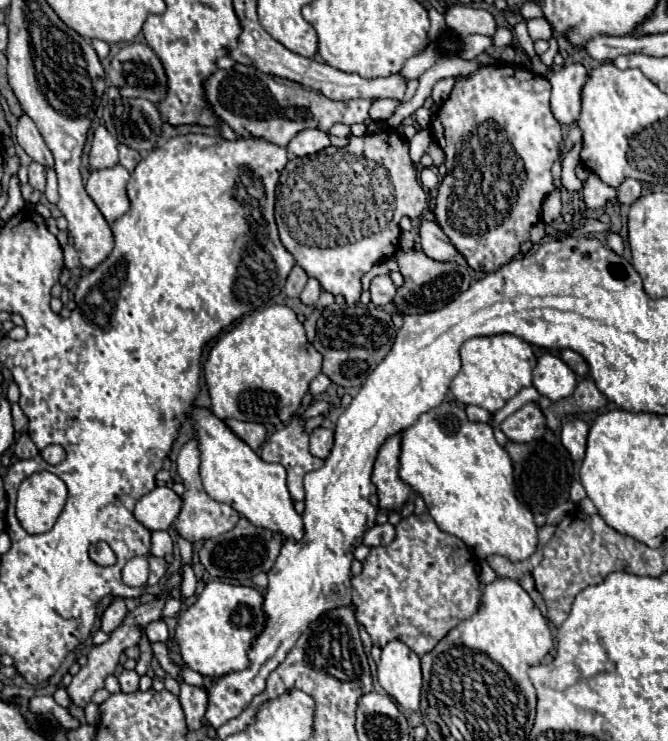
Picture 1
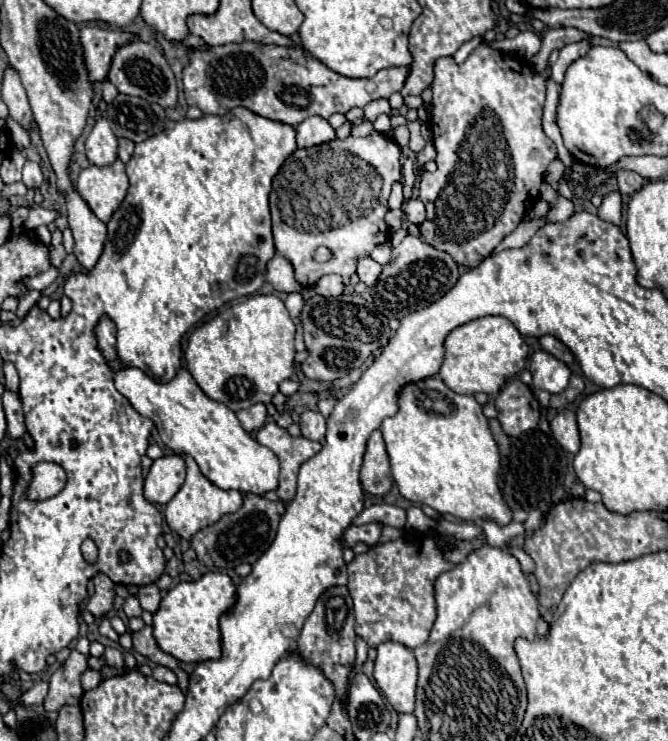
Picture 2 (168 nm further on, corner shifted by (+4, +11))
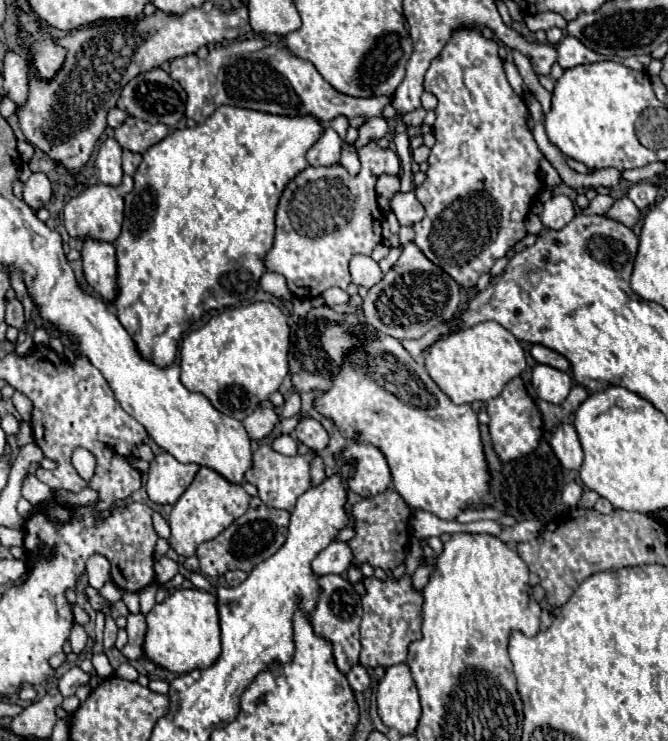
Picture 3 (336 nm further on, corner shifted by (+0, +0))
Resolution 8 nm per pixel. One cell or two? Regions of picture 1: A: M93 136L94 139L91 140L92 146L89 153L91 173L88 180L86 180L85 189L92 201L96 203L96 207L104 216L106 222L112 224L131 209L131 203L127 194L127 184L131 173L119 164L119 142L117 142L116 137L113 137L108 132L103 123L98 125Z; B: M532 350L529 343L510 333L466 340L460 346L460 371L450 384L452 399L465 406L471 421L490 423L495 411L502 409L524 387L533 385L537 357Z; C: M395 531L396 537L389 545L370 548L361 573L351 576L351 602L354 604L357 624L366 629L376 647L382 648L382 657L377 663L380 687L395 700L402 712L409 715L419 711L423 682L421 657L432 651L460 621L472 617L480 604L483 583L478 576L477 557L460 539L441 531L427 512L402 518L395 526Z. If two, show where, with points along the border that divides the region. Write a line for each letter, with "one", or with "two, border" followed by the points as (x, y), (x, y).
A: two, border (118, 164), (104, 167), (91, 170)
B: two, border (465, 406), (467, 404), (474, 404), (492, 413)
C: two, border (381, 647), (390, 640), (397, 638), (420, 658)

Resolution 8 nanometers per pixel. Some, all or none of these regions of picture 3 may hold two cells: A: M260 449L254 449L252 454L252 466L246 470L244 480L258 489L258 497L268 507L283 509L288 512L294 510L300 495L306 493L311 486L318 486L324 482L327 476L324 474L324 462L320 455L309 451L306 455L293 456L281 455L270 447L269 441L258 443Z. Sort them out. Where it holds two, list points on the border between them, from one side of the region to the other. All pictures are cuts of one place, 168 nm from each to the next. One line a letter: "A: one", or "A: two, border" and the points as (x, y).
A: two, border (314, 453), (309, 460), (309, 477), (312, 484)

